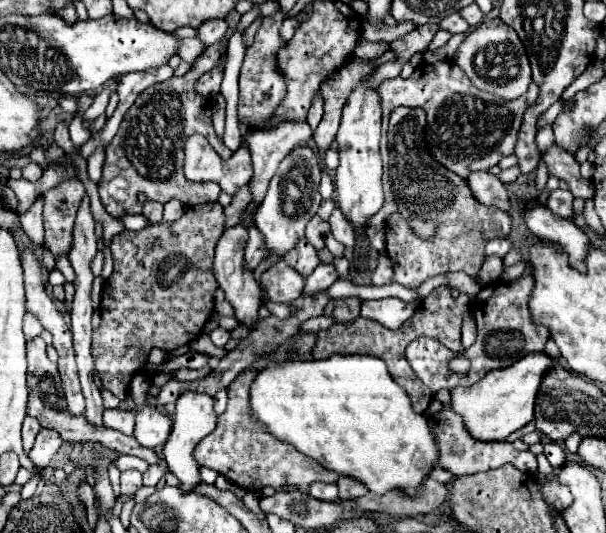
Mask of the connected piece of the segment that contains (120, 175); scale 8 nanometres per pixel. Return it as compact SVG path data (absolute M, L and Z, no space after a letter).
M216 42L206 46L206 50L198 56L192 68L184 76L172 76L166 82L154 84L138 94L134 106L126 112L118 134L106 146L106 162L102 168L102 180L98 184L100 200L110 216L122 214L140 214L142 204L140 196L144 194L148 200L168 202L170 198L182 200L186 206L216 202L220 188L214 182L190 182L182 174L184 166L184 142L192 134L202 134L212 144L212 148L226 160L232 156L232 150L224 146L224 142L216 136L212 126L212 100L204 98L194 90L194 84L206 74L226 50L226 42Z

